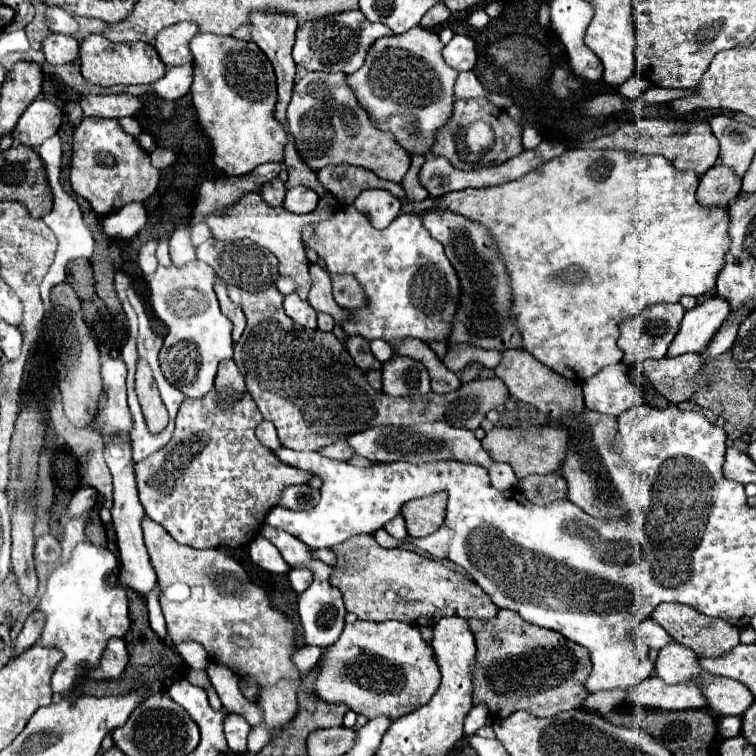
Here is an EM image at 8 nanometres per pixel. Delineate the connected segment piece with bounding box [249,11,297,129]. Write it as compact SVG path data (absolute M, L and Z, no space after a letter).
M251 11L249 15L251 21L251 37L259 45L259 49L269 57L275 75L277 75L277 89L279 89L279 103L277 103L277 113L275 117L285 125L287 129L287 119L285 111L293 93L293 77L295 77L295 63L291 57L291 49L295 43L295 31L297 31L297 19L295 15L285 15L285 13L265 13L265 11Z

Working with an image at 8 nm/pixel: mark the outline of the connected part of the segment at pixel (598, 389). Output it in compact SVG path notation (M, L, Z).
M615 363L583 381L585 407L611 417L619 417L629 407L643 401L639 388L627 377L627 365Z

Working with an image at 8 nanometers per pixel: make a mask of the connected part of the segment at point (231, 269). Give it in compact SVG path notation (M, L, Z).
M209 239L197 247L197 259L209 263L227 285L233 285L245 291L261 291L261 289L271 287L279 273L277 257L249 239L241 239L241 241Z

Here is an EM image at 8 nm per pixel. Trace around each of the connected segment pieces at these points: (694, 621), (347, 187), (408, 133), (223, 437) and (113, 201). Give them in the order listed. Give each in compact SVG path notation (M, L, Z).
M661 603L653 615L651 615L667 633L671 633L673 641L693 649L697 655L721 655L735 647L739 643L739 629L731 627L731 623L715 617L705 617L699 611L693 611L693 607L677 605L677 603Z
M353 165L323 167L317 173L317 179L329 193L333 193L339 199L341 205L351 205L363 189L387 189L395 197L405 201L405 193L401 185L391 181L381 181L375 173L361 167L353 167Z
M417 25L403 35L377 39L367 53L363 67L347 77L347 85L359 99L359 105L369 113L371 123L381 131L393 133L395 141L409 157L427 155L435 141L435 133L453 115L453 85L459 73L443 61L441 51L443 43L437 33Z
M233 359L219 365L215 387L201 399L185 399L177 413L177 427L171 441L145 461L135 463L135 477L141 505L145 513L163 525L177 543L197 549L215 547L241 547L251 543L265 523L265 515L279 503L279 495L291 485L305 485L311 481L311 473L299 471L279 463L273 451L259 443L255 437L257 425L263 421L257 403L245 387L245 379L239 373Z
M83 117L73 133L71 187L87 199L99 215L109 215L127 203L149 199L159 183L159 171L151 165L149 153L139 147L133 135L127 135L119 119Z

